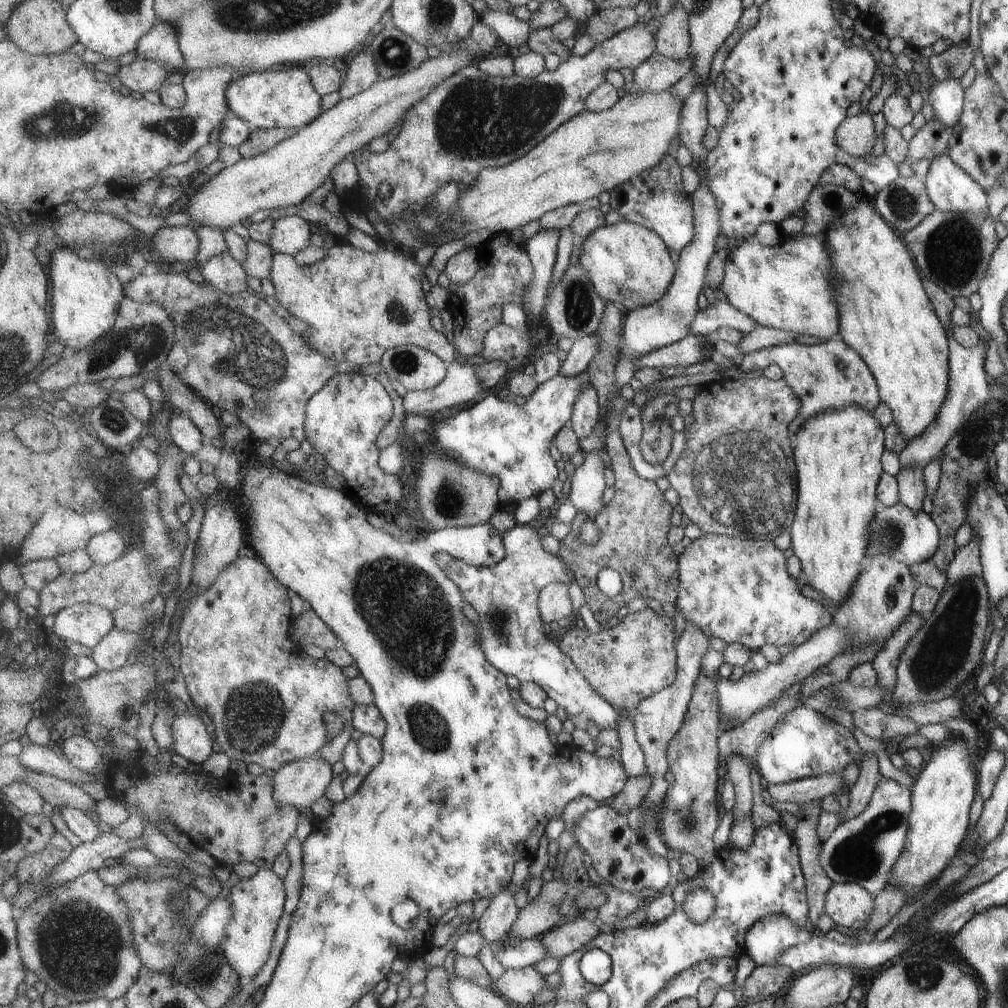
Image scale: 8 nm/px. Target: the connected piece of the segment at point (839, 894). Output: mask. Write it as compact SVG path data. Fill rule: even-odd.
M852 882L832 883L824 896L824 913L837 926L863 928L871 918L875 897Z

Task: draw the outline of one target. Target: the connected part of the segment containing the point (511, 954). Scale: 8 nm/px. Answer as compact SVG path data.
M540 937L525 939L522 944L510 946L506 943L495 959L506 969L522 969L545 960L549 951Z

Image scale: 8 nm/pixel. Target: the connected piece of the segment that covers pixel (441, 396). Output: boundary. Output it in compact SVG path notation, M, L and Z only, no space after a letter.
M453 361L441 384L425 390L406 390L402 398L407 416L435 417L471 405L483 394L476 366Z

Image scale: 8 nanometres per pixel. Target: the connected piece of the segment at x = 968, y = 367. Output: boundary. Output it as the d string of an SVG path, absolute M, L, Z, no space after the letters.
M950 327L946 329L945 337L947 338L948 350L947 396L945 396L943 406L941 406L935 422L929 424L923 434L908 440L905 447L899 452L900 468L907 465L925 467L927 462L942 452L943 445L954 435L954 432L959 427L963 426L967 417L984 404L987 404L989 400L989 380L987 380L983 370L984 353L987 349L985 340L982 340L982 344L976 344L976 347L966 349L955 342Z

